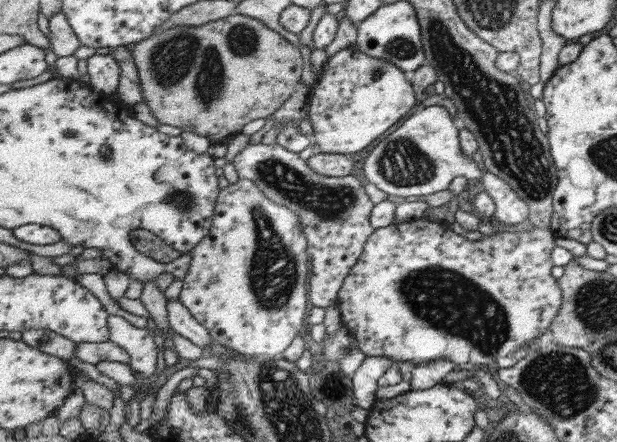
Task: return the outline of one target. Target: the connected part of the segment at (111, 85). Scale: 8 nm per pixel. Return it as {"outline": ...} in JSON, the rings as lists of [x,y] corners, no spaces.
{"outline":[[[93,54],[88,57],[87,73],[91,76],[90,84],[97,92],[112,94],[118,91],[121,81],[121,68],[115,57],[109,54]]]}

